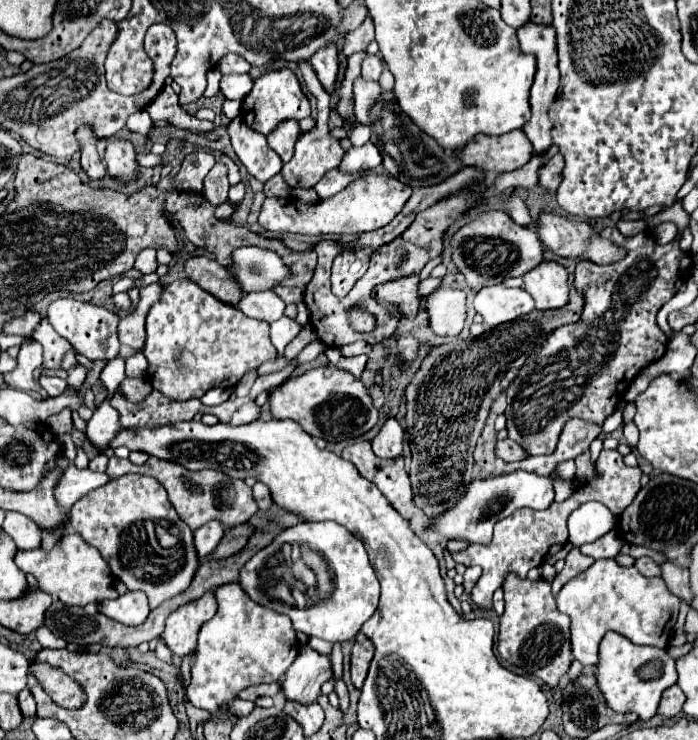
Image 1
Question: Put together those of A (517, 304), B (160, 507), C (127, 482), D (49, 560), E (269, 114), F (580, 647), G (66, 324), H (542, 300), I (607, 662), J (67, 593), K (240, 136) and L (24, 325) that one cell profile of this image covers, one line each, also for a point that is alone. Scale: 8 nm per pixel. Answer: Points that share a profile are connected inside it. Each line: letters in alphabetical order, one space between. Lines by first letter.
A
B C
D J
E
F
G
H
I
K
L

